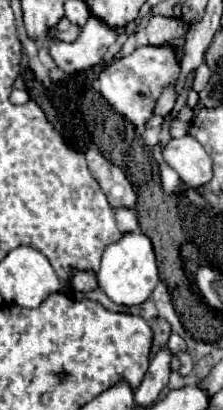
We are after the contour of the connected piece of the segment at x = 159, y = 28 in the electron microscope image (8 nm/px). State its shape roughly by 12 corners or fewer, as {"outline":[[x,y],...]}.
{"outline":[[151,16],[113,58],[137,46],[171,46],[181,60],[187,28],[177,18]]}

